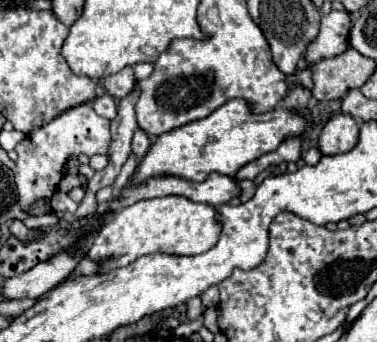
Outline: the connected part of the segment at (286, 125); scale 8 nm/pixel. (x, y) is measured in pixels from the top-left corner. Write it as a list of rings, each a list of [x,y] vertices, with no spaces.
[[[230,99],[208,117],[158,135],[130,177],[130,187],[138,187],[148,179],[162,175],[174,175],[198,183],[212,171],[234,177],[240,167],[262,157],[264,153],[274,151],[288,135],[302,135],[308,125],[310,121],[306,121],[300,113],[280,107],[256,115],[244,99]]]

